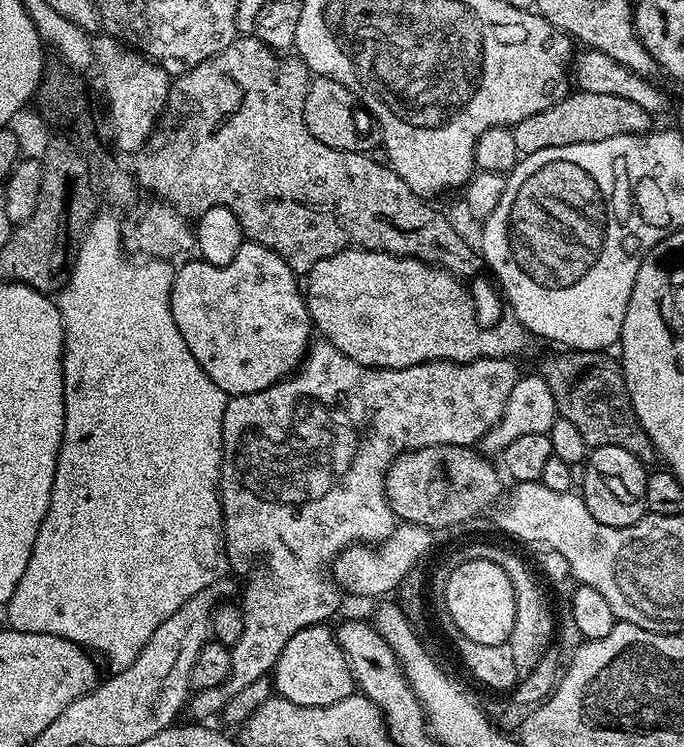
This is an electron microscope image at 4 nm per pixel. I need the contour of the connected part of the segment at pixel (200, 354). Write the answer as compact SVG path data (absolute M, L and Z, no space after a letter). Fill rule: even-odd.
M245 242L238 250L238 254L234 254L234 262L230 262L226 266L214 266L205 260L193 258L189 264L184 264L181 268L175 269L172 277L172 297L170 298L174 322L178 326L182 338L186 338L186 346L190 346L190 354L194 354L194 362L198 362L198 366L202 366L202 370L206 370L210 382L214 382L214 386L218 386L218 390L222 390L229 398L254 394L258 390L266 390L277 384L279 380L293 375L296 369L300 367L310 347L310 341L313 339L314 325L308 317L308 306L305 297L301 295L301 285L299 288L296 285L296 280L298 280L297 273L292 272L288 263L278 254L274 254L274 250L251 242Z

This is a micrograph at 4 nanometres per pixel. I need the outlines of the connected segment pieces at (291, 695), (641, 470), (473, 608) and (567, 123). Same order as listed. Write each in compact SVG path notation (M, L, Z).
M327 623L306 626L306 630L298 630L282 654L278 654L278 662L270 673L275 695L283 700L294 702L297 710L314 710L318 706L334 706L334 702L342 702L342 698L353 695L357 691L356 680L348 665L346 654L336 640L336 633Z
M622 446L593 448L589 451L583 466L582 495L586 502L586 510L590 510L590 514L594 514L594 518L598 522L602 522L602 526L618 526L619 528L634 526L634 522L641 520L648 512L646 506L646 478L649 469L634 454L630 454L630 450L622 450Z
M466 560L464 563L451 569L447 573L448 581L444 584L444 608L447 619L454 622L454 626L458 626L458 630L462 630L462 634L466 634L466 638L474 638L474 642L486 642L486 646L498 646L499 644L508 643L510 638L510 630L514 630L514 590L510 586L510 578L506 578L506 570L502 570L502 566L494 566L494 562L486 562L485 560Z
M579 90L569 91L557 104L522 122L511 125L514 146L518 146L521 157L538 154L538 150L550 150L554 146L574 146L586 142L602 142L622 134L638 134L653 127L653 113L647 112L630 98L618 98L614 94L590 94Z

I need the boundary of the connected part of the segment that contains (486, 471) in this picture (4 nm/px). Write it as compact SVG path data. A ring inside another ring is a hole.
M435 444L397 456L384 479L388 505L397 521L437 530L464 524L482 515L484 508L491 509L501 499L501 473L476 450L466 444Z

